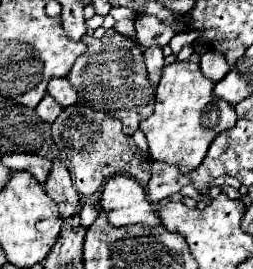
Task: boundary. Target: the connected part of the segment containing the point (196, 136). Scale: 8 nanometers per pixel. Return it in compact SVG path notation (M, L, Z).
M191 54L185 62L173 62L163 68L155 96L155 112L141 122L151 158L175 164L181 172L195 170L203 162L211 142L237 122L233 106L213 96L215 82L203 76L199 60L199 54Z

